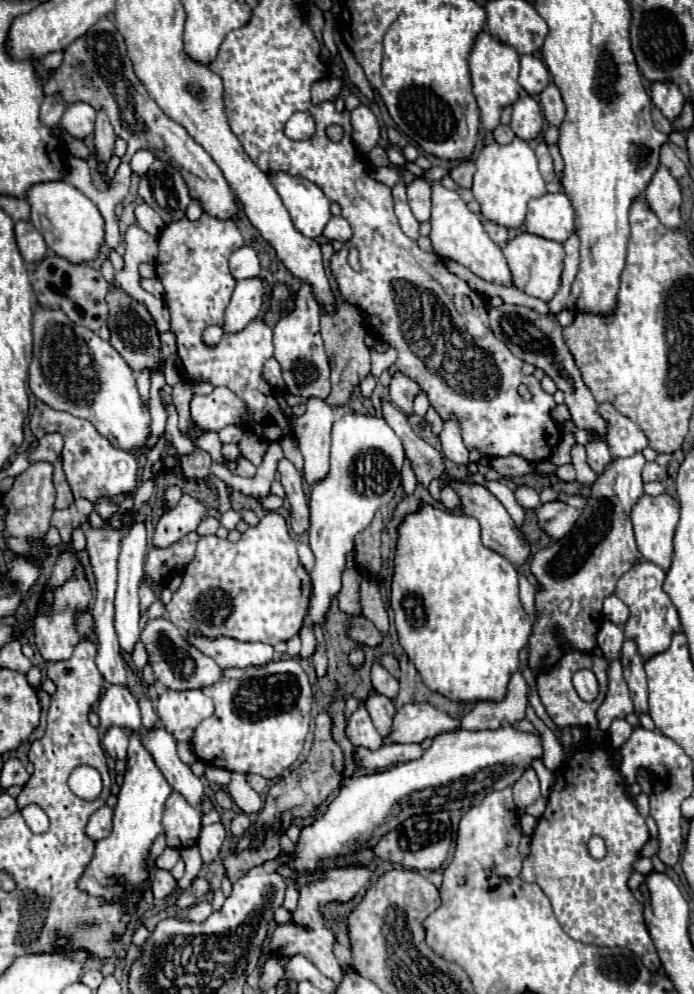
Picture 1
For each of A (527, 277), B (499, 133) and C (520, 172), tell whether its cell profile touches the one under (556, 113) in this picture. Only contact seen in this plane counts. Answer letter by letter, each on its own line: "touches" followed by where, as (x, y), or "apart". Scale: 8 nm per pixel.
A: apart
B: apart
C: apart

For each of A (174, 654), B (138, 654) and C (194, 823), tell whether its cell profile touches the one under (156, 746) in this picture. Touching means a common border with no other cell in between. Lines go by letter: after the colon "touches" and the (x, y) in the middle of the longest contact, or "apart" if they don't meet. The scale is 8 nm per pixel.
A: apart
B: apart
C: touches (185, 798)

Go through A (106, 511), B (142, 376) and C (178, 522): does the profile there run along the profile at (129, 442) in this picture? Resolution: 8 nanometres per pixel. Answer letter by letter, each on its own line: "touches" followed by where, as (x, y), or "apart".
A: apart
B: touches (138, 389)
C: apart

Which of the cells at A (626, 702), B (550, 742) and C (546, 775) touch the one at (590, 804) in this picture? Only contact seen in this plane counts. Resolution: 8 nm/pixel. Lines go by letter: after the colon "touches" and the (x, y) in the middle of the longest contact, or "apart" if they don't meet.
A: touches (603, 700)
B: touches (560, 764)
C: touches (553, 784)

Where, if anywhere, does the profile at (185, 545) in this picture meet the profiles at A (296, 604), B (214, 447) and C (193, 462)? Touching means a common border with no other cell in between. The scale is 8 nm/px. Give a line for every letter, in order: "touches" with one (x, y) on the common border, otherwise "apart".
A: touches (193, 555)
B: apart
C: apart

